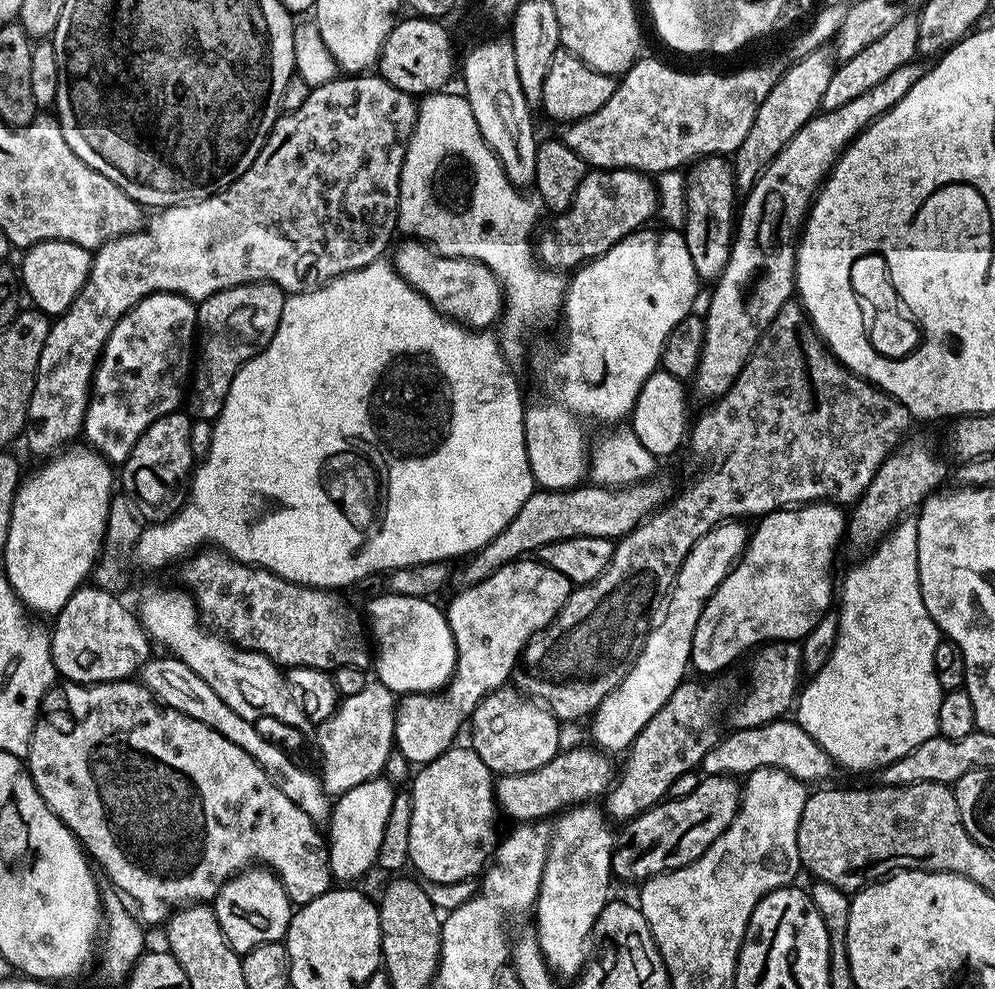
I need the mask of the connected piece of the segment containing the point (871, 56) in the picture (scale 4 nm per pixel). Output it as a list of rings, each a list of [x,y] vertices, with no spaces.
[[[915,15],[907,16],[887,34],[882,34],[878,42],[870,42],[870,46],[866,46],[866,50],[862,50],[859,54],[854,54],[854,58],[837,63],[834,74],[830,78],[830,87],[826,89],[826,94],[822,94],[821,109],[833,112],[840,106],[846,106],[846,102],[854,102],[854,98],[866,94],[866,90],[878,86],[878,82],[894,74],[898,66],[913,63],[918,56],[918,32],[919,19]]]

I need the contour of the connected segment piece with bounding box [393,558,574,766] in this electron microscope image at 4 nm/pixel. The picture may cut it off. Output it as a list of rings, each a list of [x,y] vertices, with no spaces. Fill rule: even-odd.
[[[539,558],[512,560],[482,582],[461,587],[446,607],[456,647],[456,669],[442,694],[409,692],[399,697],[393,726],[395,751],[410,765],[423,766],[453,747],[460,727],[465,727],[482,698],[509,683],[520,653],[559,614],[573,587],[566,574],[550,570]]]

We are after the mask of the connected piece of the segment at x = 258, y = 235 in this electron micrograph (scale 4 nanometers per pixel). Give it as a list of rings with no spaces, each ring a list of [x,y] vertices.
[[[344,74],[335,80],[328,80],[324,84],[317,84],[311,89],[306,102],[298,109],[285,111],[272,127],[272,133],[266,138],[258,158],[228,188],[215,192],[201,200],[189,200],[186,204],[172,204],[169,208],[153,211],[147,217],[146,223],[138,232],[131,232],[125,236],[119,236],[106,241],[101,248],[95,249],[90,266],[90,274],[74,302],[64,313],[51,321],[46,334],[46,346],[42,346],[42,358],[38,358],[38,370],[34,378],[34,394],[30,394],[30,406],[28,407],[28,422],[24,426],[23,439],[28,439],[28,448],[40,458],[51,458],[61,450],[73,443],[75,436],[81,435],[84,426],[84,412],[88,409],[88,397],[92,394],[92,376],[96,372],[96,366],[100,362],[100,356],[104,353],[106,342],[118,326],[118,322],[130,311],[135,304],[142,302],[147,296],[153,296],[156,292],[173,292],[184,296],[187,300],[199,302],[218,294],[227,288],[242,286],[243,284],[256,284],[259,280],[271,280],[277,284],[285,294],[293,292],[309,292],[311,288],[318,288],[321,284],[328,283],[335,276],[341,276],[347,272],[358,270],[370,262],[381,259],[384,251],[393,243],[392,235],[398,232],[398,217],[400,215],[400,175],[406,158],[408,143],[412,137],[412,131],[416,125],[418,111],[417,101],[409,92],[398,90],[390,86],[384,77],[379,74]]]

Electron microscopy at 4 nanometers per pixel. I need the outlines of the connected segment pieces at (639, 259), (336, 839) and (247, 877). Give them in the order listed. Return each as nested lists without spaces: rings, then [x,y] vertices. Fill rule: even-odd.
[[[653,226],[645,227],[638,232],[630,233],[626,238],[622,238],[614,246],[610,246],[610,250],[606,250],[601,256],[596,257],[595,260],[589,260],[580,265],[571,273],[572,281],[569,279],[566,284],[566,291],[562,296],[562,325],[564,324],[564,352],[556,352],[548,361],[544,364],[544,373],[540,376],[540,388],[544,391],[544,397],[541,400],[536,400],[527,405],[524,409],[524,441],[526,442],[526,454],[528,455],[528,461],[530,462],[530,470],[532,471],[532,479],[541,489],[549,492],[567,492],[570,488],[579,488],[585,483],[586,477],[590,472],[590,439],[588,440],[588,432],[584,427],[587,424],[608,424],[604,426],[612,426],[617,422],[624,422],[631,417],[632,407],[634,402],[638,398],[638,390],[642,390],[642,382],[646,382],[646,378],[650,378],[650,374],[660,368],[660,355],[662,350],[666,346],[666,338],[670,334],[670,330],[674,330],[674,326],[678,326],[678,322],[682,322],[682,318],[693,315],[694,308],[692,303],[696,300],[696,284],[698,285],[698,277],[694,270],[694,262],[690,262],[690,250],[686,250],[686,242],[684,241],[683,231],[676,230],[676,232],[659,232],[658,229],[652,228]]]
[[[377,778],[362,782],[361,785],[354,786],[353,789],[346,790],[335,797],[326,836],[330,841],[328,844],[328,861],[332,866],[332,875],[337,881],[360,882],[356,880],[362,879],[371,868],[377,867],[378,846],[382,846],[382,834],[386,831],[386,818],[390,818],[390,810],[394,806],[396,793],[397,789],[391,781],[385,778]]]
[[[253,866],[237,872],[227,880],[216,895],[214,907],[222,934],[228,939],[230,947],[241,954],[259,944],[283,941],[287,937],[288,924],[292,921],[294,911],[280,877],[264,866]]]

